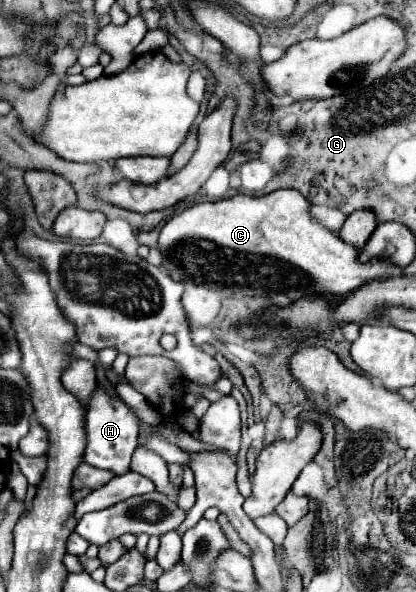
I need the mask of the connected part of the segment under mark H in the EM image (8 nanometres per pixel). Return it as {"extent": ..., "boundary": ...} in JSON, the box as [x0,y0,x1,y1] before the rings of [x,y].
{"extent":[85,384,141,475],"boundary":[[[97,384],[89,408],[87,408],[87,450],[85,462],[103,470],[111,470],[116,475],[123,475],[130,470],[131,454],[137,448],[141,418],[137,412],[127,406],[121,398],[113,398],[105,392],[101,384]]]}

